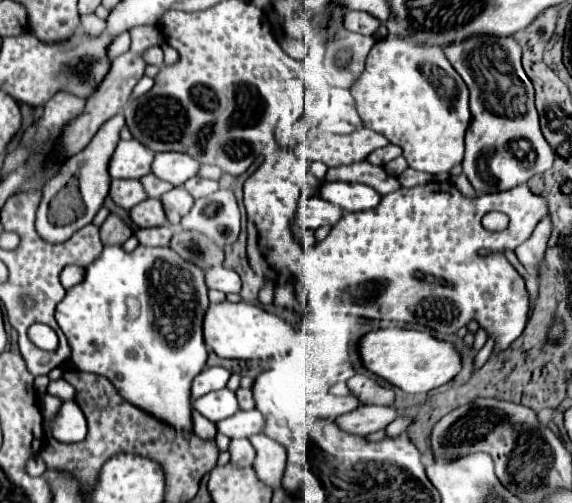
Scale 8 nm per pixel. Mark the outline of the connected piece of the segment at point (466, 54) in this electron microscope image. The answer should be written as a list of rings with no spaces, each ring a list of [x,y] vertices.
[[[483,37],[473,39],[471,43],[455,43],[455,47],[443,49],[451,65],[463,77],[471,91],[471,125],[465,135],[465,152],[462,162],[463,173],[467,175],[469,183],[479,195],[509,191],[517,185],[527,183],[533,175],[545,173],[555,159],[555,153],[539,127],[539,115],[535,109],[535,89],[531,79],[525,75],[521,65],[521,47],[515,43],[513,37],[509,39],[495,39]]]

